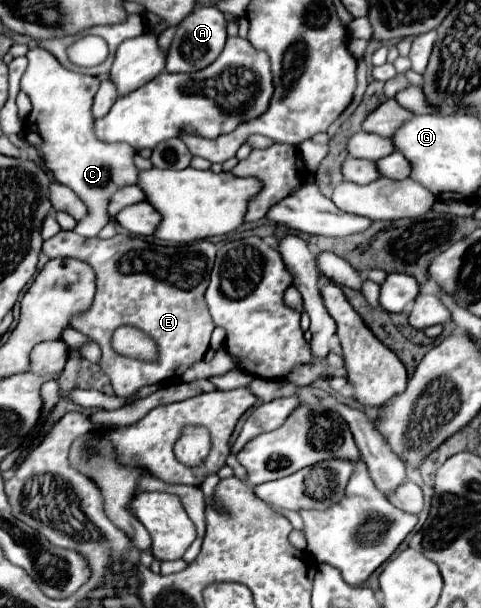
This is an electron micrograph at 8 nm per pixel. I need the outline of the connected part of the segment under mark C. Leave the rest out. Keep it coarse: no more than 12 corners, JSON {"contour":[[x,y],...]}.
{"contour":[[31,47],[25,139],[89,207],[95,237],[109,195],[137,183],[135,149],[91,119],[95,77]]}

